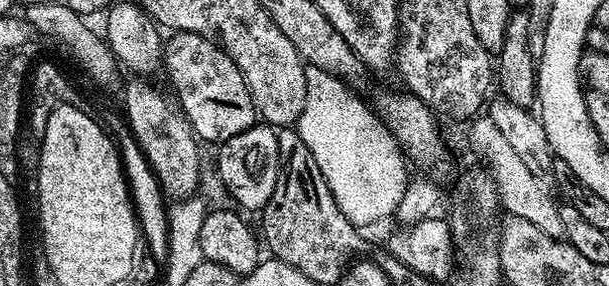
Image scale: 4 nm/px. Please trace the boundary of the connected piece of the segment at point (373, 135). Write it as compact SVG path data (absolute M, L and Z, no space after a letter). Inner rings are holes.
M305 64L305 111L299 116L297 132L313 159L317 159L325 183L333 191L337 207L341 207L341 215L349 223L364 227L396 212L409 180L408 162L395 138L381 128L376 114L372 110L371 114L346 88L350 89L329 71Z

